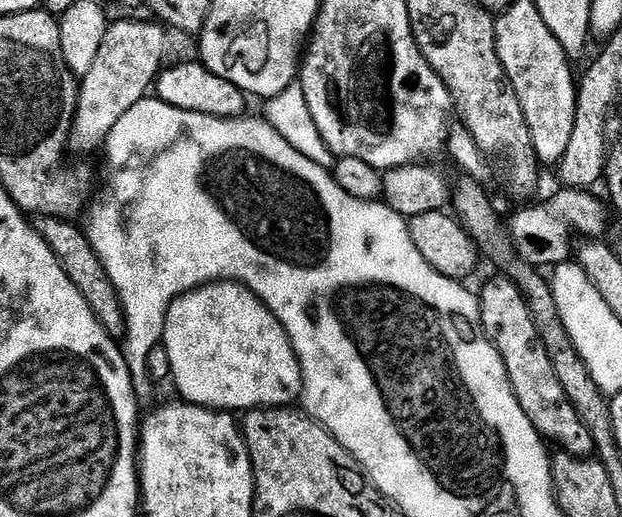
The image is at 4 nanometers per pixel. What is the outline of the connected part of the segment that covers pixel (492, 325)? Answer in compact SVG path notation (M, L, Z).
M510 278L503 279L492 280L484 289L479 289L480 322L484 334L504 359L514 394L526 418L530 418L540 435L560 444L558 446L571 456L591 457L596 451L594 438L590 438L586 422L582 422L578 410L574 410L566 390L562 388L562 382L558 382L558 374L554 370L544 339L540 337L540 328L532 317L531 303L520 285Z

